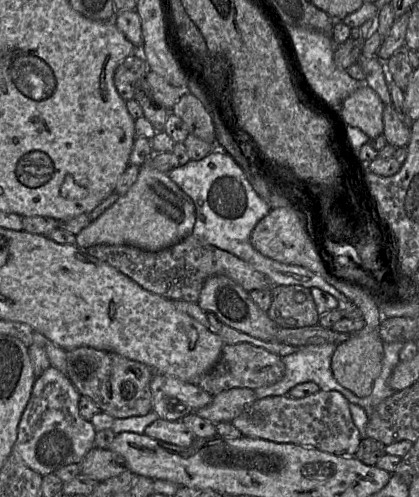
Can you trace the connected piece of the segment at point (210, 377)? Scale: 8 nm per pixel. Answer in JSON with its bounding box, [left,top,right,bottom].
[197,343,285,396]

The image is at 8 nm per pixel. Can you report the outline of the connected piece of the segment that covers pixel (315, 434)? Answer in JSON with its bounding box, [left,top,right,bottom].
[230,389,362,458]

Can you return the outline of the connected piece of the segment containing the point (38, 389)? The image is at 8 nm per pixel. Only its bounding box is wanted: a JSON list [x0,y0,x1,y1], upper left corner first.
[12,367,95,477]

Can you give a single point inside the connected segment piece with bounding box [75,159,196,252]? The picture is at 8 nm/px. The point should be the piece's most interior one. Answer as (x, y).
(155, 213)

